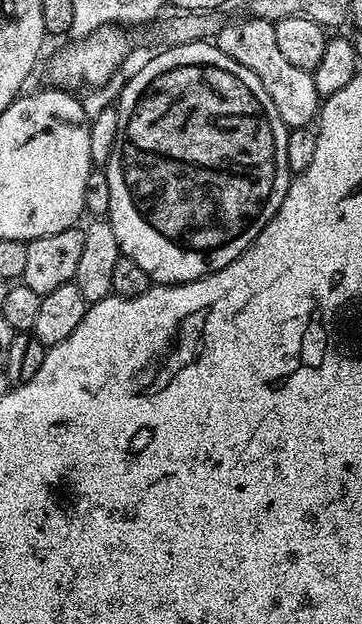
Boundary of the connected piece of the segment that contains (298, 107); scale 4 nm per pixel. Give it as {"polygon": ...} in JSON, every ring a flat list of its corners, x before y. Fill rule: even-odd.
{"polygon":[[252,16,244,17,238,22,226,21,222,25,221,31,215,35,219,52,243,64,243,68,251,68,251,72,259,76,259,84,263,84,267,96,271,96,271,104,275,104,275,112,279,112,286,128,308,127,319,114,319,95,312,73,295,68,295,64,287,64,286,58,279,52,279,44,275,44,272,22]]}

